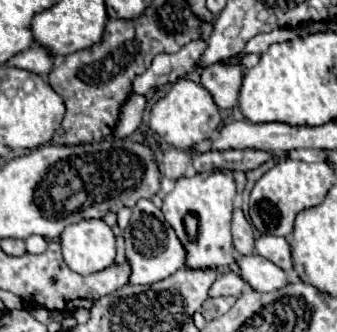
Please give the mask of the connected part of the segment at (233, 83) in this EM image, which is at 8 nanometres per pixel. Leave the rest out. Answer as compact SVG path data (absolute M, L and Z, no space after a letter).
M216 62L202 70L200 84L210 92L210 96L214 96L214 102L218 104L218 108L228 110L238 106L242 74L244 74L244 68L240 64L226 66L222 62Z

